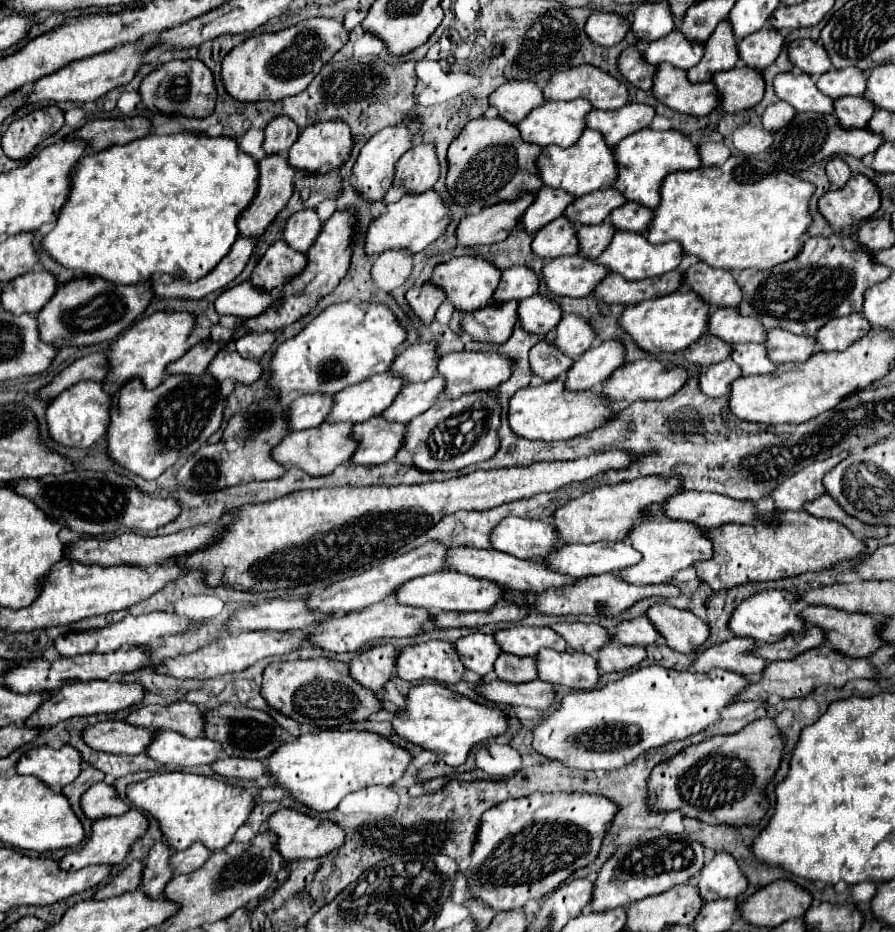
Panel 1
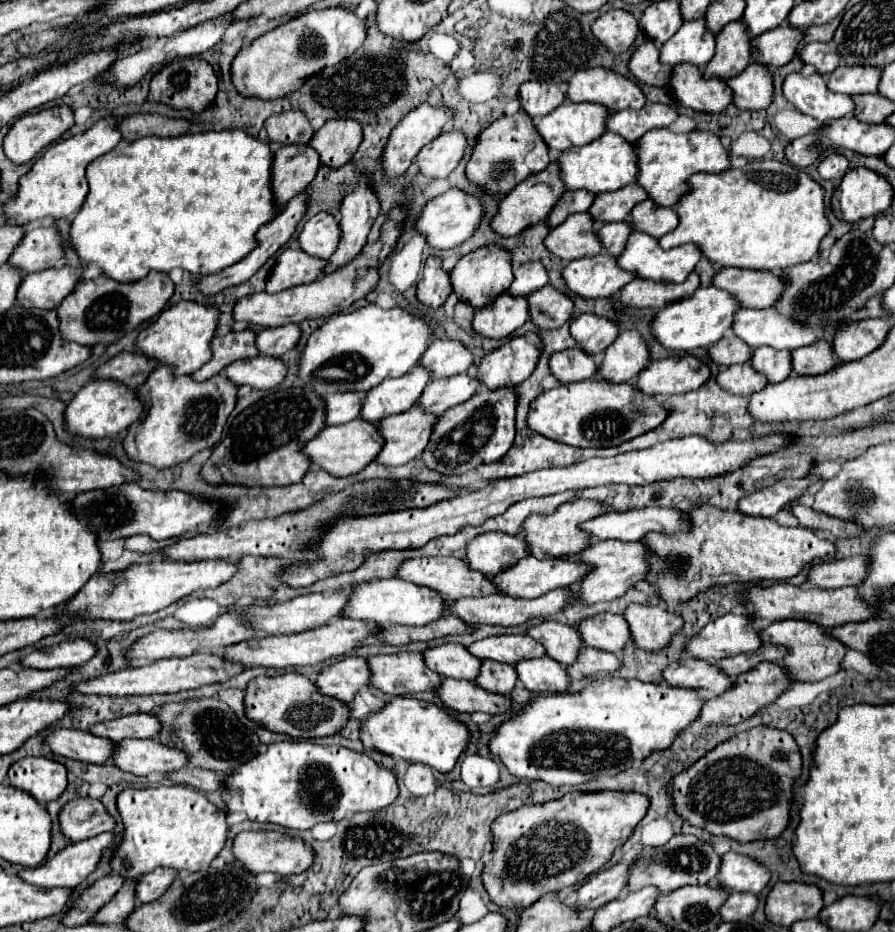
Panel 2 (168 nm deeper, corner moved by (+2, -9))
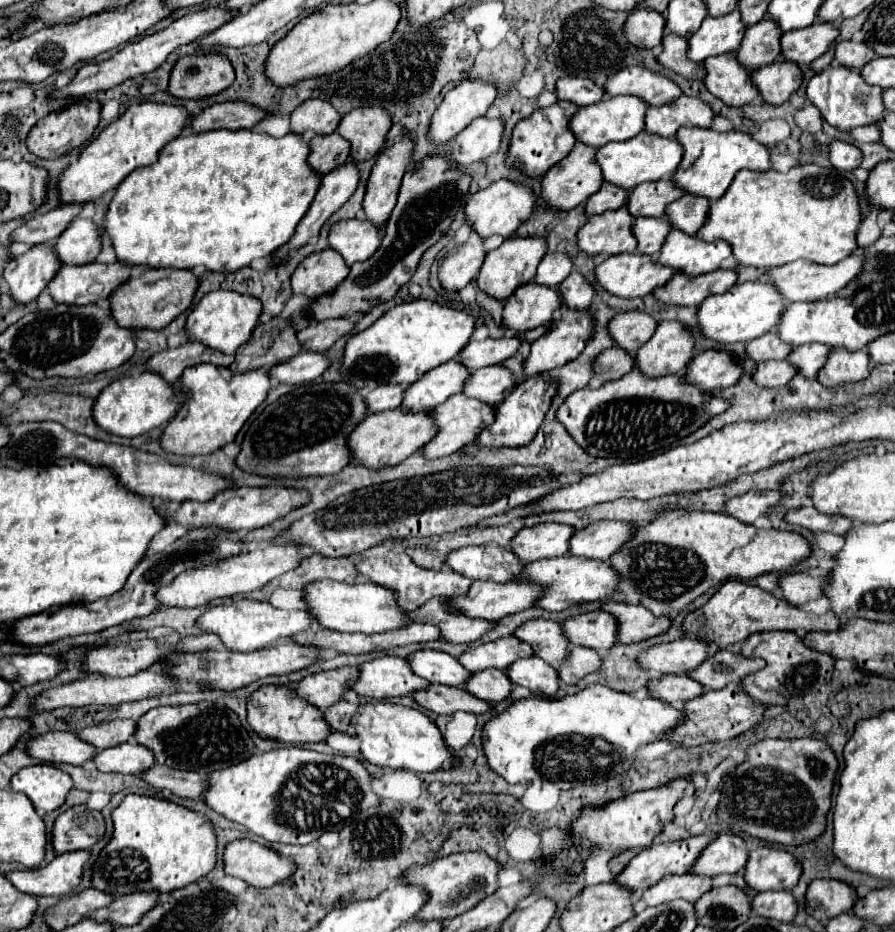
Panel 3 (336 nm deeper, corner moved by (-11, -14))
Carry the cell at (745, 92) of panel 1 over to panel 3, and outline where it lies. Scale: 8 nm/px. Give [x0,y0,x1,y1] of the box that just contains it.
[751,61,803,105]

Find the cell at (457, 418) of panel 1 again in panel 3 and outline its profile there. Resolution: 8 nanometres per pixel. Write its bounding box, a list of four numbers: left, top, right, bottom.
[475,375,555,449]

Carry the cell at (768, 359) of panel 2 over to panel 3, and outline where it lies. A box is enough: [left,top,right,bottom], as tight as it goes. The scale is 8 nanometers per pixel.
[787,343,831,379]

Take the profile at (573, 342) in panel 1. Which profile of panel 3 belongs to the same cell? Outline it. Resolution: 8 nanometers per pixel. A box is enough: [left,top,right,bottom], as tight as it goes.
[607,311,657,355]

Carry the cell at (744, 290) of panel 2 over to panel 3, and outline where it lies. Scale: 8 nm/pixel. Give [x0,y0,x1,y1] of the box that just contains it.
[763,255,861,301]

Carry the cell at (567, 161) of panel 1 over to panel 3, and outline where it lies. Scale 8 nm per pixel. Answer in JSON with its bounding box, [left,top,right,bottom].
[595,131,683,191]

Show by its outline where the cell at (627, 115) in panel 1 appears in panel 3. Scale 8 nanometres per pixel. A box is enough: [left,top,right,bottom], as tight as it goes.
[645,97,713,137]

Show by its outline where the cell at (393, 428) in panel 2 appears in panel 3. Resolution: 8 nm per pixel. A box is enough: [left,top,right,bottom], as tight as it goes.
[421,393,493,459]

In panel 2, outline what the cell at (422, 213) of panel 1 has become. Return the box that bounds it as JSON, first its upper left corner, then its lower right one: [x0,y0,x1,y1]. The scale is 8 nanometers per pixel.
[416,188,484,250]

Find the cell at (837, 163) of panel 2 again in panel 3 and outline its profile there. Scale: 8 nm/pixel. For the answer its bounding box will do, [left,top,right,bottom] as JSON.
[829,141,861,171]

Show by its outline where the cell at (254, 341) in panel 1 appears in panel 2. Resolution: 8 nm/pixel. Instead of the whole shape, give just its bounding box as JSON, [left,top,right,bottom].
[256,324,302,358]

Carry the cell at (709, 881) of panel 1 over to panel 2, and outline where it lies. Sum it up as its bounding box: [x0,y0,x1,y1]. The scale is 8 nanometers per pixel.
[718,852,770,894]

